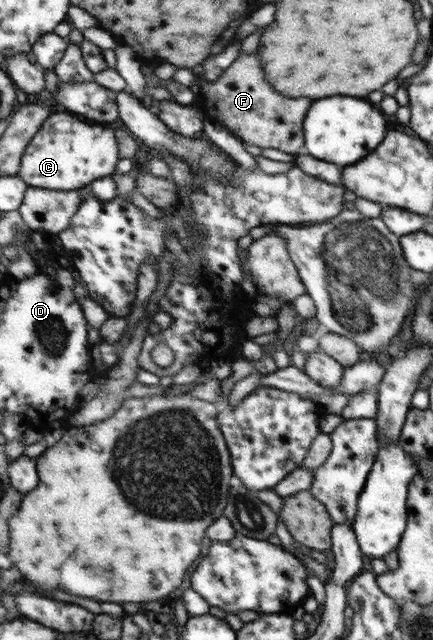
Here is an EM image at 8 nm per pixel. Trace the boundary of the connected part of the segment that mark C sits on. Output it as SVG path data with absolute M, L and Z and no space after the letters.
M67 112L49 113L40 130L26 146L16 175L26 182L27 187L76 190L84 187L84 184L88 186L96 178L111 175L118 159L112 130L82 122L74 116L68 116Z

